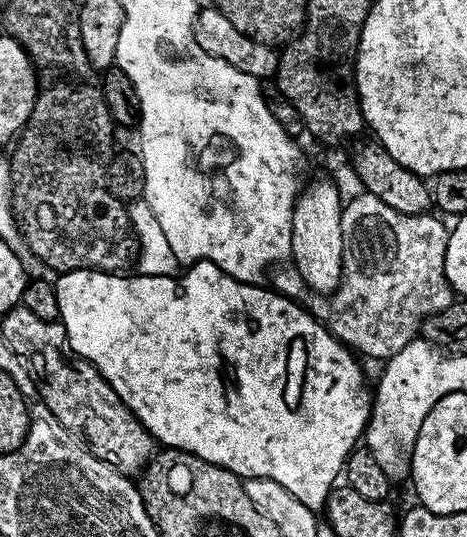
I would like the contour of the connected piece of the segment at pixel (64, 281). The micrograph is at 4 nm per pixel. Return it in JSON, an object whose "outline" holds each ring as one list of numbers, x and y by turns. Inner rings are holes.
{"outline":[[194,262,186,270,189,270,186,274,181,272,171,278,143,273,138,273,137,278,124,278,126,276,124,273,103,270,64,271,63,276,58,277,61,279,56,279,55,285,59,312,62,316,67,316,64,319,65,334,69,337,70,348,74,350,70,351,76,357,88,360,105,377,107,384,111,384,111,388,119,396,119,400,123,400,125,407,144,424,145,431,162,447,186,450,189,454,199,456,204,462,227,468,242,480,246,478,275,480,275,484,283,484,283,488,287,488,291,496,301,498,303,504,307,504,307,508,311,508,314,512,324,511,330,487,342,477,345,462,350,452,362,441,369,423,371,386,365,383,366,371,362,369,358,374,347,374,347,366,343,362,315,354,315,352,348,352,350,349,335,335,330,334,302,303,292,298,284,298,276,292,261,294,257,286,240,286,243,284,241,278,232,278,214,262],[307,338,315,340,315,352,303,344,303,340]]}

